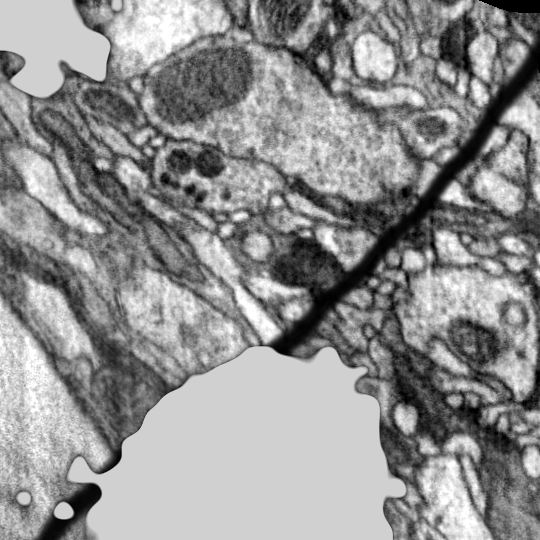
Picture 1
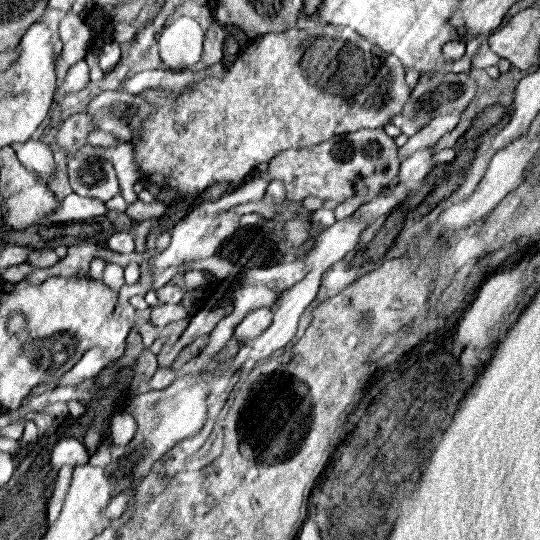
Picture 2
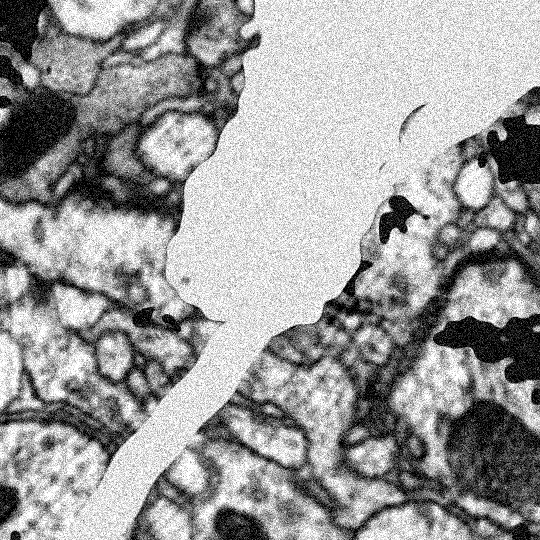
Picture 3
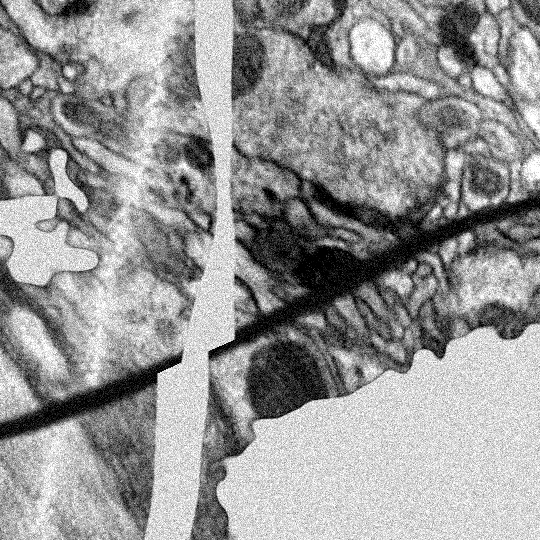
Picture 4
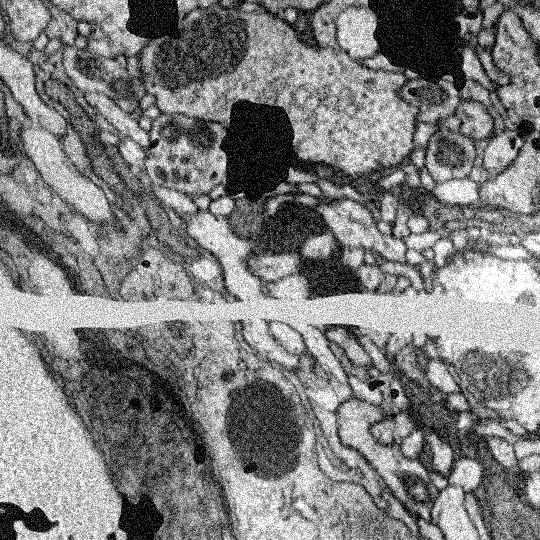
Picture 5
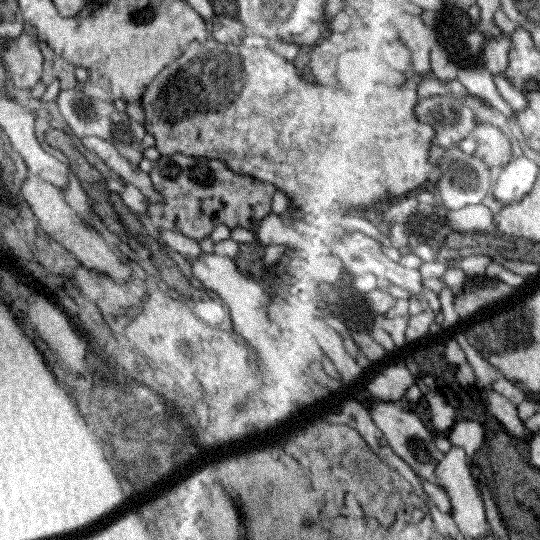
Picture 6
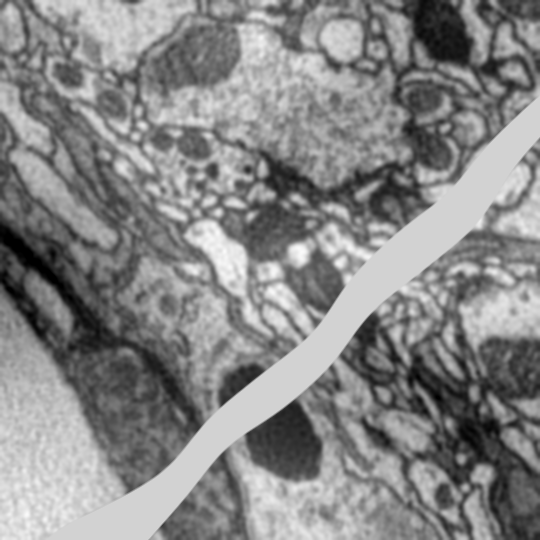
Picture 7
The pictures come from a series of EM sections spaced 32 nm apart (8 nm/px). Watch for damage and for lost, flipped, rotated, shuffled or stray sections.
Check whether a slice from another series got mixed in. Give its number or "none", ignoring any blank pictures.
3

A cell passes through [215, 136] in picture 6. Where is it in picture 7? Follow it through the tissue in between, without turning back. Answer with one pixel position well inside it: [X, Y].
[328, 123]

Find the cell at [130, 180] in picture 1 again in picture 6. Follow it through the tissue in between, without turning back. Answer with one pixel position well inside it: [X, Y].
[134, 200]

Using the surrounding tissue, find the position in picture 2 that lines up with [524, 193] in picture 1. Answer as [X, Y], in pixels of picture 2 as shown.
[3, 205]

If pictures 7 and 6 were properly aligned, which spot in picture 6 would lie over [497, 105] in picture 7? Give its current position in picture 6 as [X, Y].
[522, 123]

